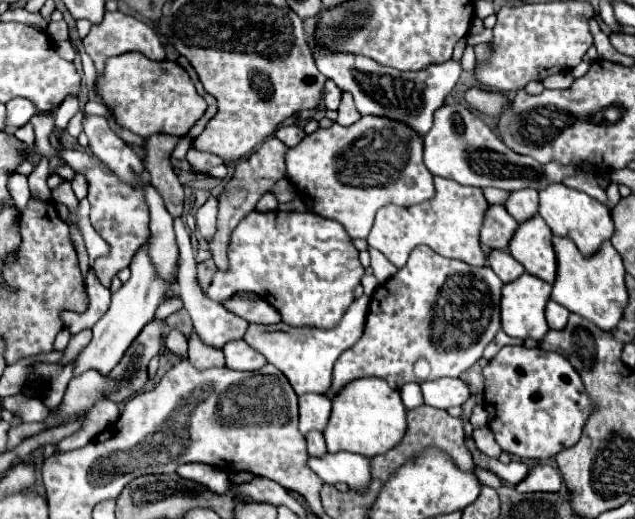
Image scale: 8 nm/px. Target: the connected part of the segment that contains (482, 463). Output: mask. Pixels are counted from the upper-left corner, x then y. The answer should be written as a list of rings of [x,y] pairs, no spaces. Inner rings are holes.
[[[465,435],[465,443],[467,443],[467,449],[471,451],[473,455],[473,461],[477,467],[481,469],[487,469],[491,473],[495,473],[497,477],[501,477],[503,481],[507,481],[509,485],[515,485],[519,483],[525,475],[527,475],[527,465],[523,461],[511,461],[511,463],[501,463],[499,459],[493,459],[493,457],[487,457],[487,455],[481,455],[481,451],[477,449],[473,437]]]

